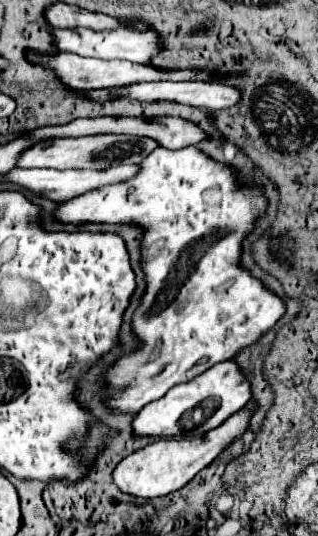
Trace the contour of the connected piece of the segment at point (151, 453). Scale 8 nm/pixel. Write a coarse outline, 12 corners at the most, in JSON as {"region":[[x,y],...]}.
{"region":[[247,403],[205,437],[159,439],[113,471],[121,493],[187,485],[247,429]]}

